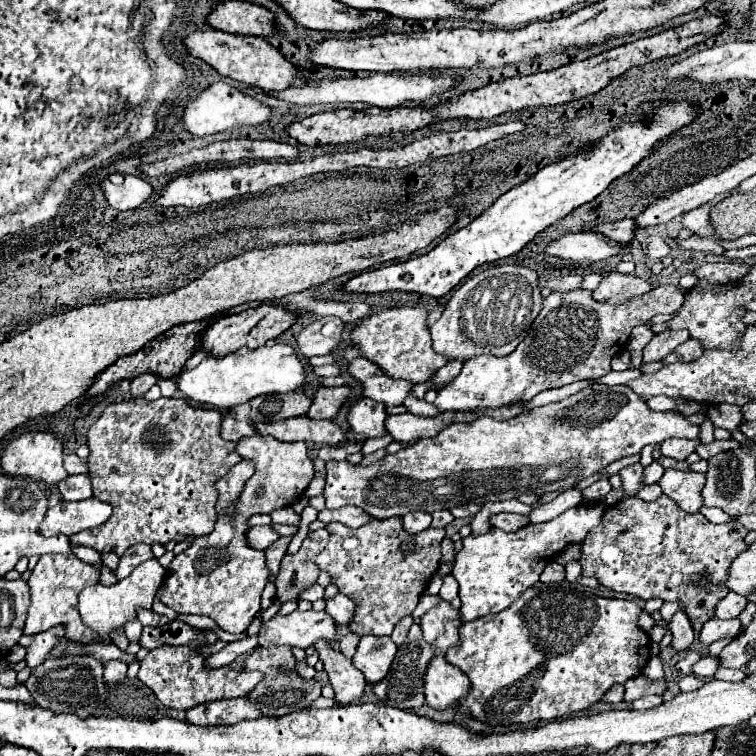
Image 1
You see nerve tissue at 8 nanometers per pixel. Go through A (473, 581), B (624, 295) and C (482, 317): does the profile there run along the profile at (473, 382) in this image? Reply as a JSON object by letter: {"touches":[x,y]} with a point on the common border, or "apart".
{"A":"apart","B":{"touches":[618,304]},"C":{"touches":[494,355]}}

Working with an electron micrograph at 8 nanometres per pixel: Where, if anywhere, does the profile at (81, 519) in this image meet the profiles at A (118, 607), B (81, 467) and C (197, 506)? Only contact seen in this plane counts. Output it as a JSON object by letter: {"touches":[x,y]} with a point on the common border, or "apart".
{"A":"apart","B":"apart","C":{"touches":[103,522]}}

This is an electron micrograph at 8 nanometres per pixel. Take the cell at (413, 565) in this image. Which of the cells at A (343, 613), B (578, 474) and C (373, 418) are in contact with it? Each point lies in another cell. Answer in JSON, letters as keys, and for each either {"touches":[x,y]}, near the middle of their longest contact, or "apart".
{"A":{"touches":[355,605]},"B":{"touches":[387,517]},"C":"apart"}

